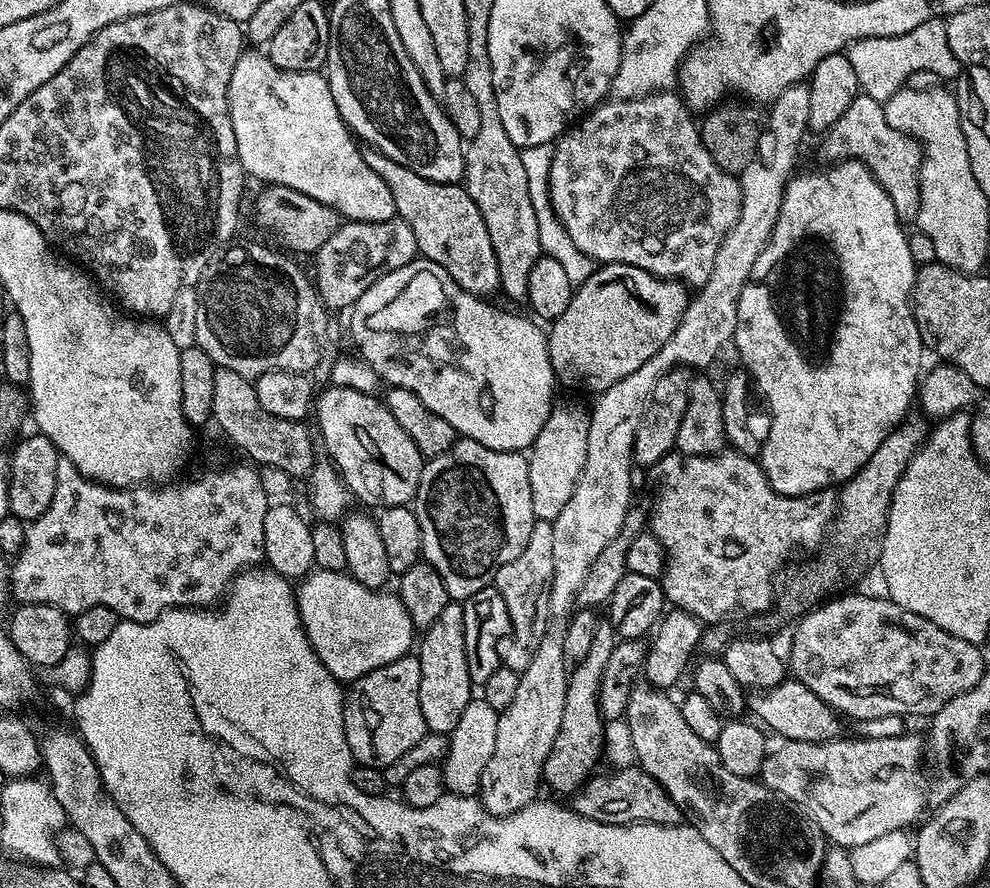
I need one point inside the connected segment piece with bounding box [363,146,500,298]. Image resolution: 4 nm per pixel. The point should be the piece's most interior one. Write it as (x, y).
(447, 228)

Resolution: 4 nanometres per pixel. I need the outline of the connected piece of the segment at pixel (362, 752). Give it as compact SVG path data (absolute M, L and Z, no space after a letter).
M416 654L378 666L378 670L370 670L370 674L351 681L344 698L344 729L356 764L381 770L388 768L390 762L398 762L410 746L418 746L418 742L428 735L422 718L422 702L418 702L421 682L422 666Z

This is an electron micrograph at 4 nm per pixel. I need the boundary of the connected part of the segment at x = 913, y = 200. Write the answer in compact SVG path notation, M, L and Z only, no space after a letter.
M859 95L850 102L850 106L823 133L825 161L857 160L872 171L880 185L890 194L890 202L894 202L894 210L901 222L915 221L920 205L920 171L924 161L924 152L920 143L910 134L902 130L894 130L890 122L886 122L886 114L881 101L866 95Z

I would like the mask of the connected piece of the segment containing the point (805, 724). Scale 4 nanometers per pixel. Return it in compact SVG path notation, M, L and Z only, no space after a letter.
M785 678L781 684L773 688L753 691L747 697L746 708L749 713L753 712L757 716L755 719L769 733L770 731L777 732L784 740L818 742L819 740L834 740L841 735L841 717L832 711L829 704L822 702L822 698L814 694L814 690L802 686L802 682L798 682L795 678Z

